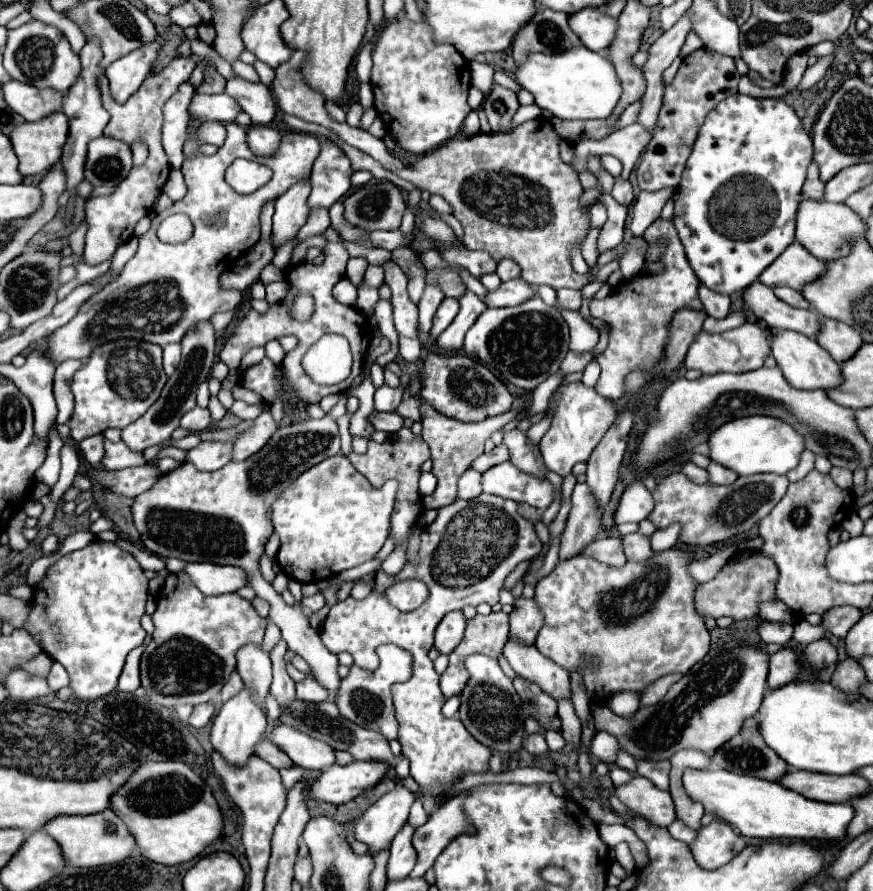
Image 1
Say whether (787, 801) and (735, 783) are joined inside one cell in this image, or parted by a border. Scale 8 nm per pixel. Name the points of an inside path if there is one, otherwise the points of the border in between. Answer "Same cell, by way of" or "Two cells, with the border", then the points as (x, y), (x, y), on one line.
Same cell, by way of (761, 797)

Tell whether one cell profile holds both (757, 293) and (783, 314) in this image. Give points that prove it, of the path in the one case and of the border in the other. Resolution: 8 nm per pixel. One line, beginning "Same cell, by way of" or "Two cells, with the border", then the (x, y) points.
Same cell, by way of (768, 305)

